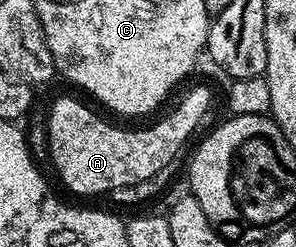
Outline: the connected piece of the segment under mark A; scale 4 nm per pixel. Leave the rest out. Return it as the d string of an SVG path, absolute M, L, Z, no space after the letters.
M197 84L162 120L155 121L150 128L133 129L108 124L75 97L61 96L50 106L49 121L45 124L53 168L58 178L77 196L104 197L116 188L143 182L178 159L181 147L208 114L212 100L208 86Z

